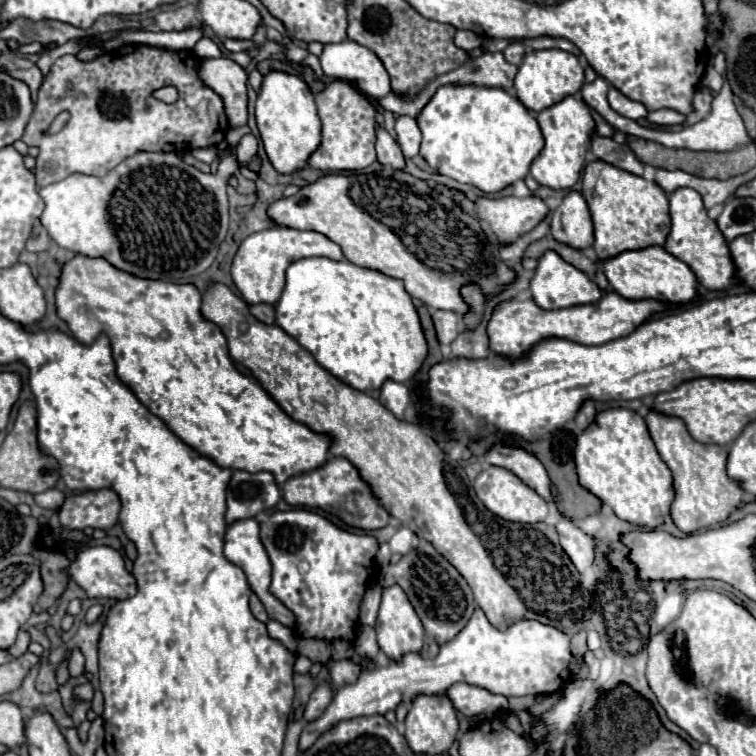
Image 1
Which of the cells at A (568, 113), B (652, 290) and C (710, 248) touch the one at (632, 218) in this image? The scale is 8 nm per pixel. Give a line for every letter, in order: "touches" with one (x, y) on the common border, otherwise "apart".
A: touches (581, 168)
B: touches (630, 249)
C: touches (669, 218)

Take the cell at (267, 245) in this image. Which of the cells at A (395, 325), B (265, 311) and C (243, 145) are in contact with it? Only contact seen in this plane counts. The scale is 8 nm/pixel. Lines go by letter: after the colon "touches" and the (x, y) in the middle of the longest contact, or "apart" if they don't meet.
A: touches (297, 260)
B: touches (261, 302)
C: apart

